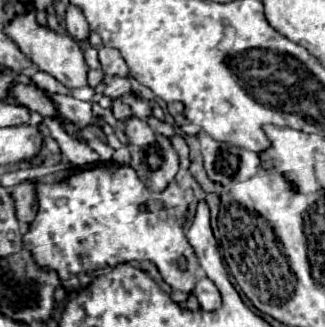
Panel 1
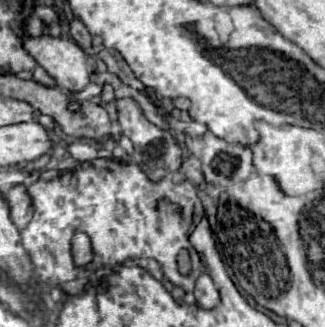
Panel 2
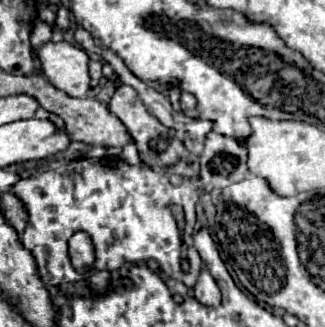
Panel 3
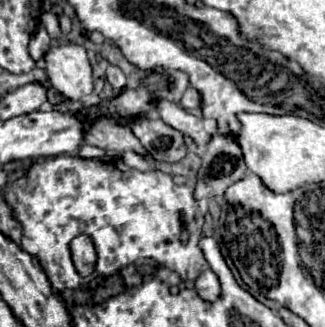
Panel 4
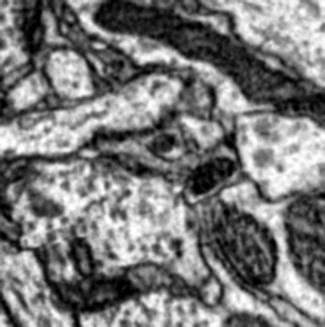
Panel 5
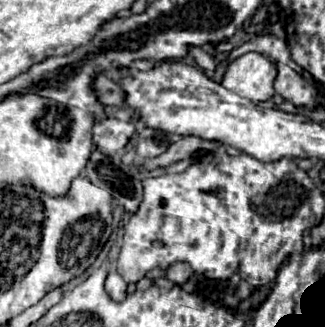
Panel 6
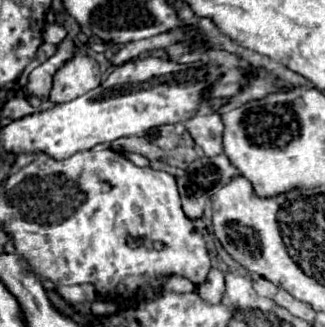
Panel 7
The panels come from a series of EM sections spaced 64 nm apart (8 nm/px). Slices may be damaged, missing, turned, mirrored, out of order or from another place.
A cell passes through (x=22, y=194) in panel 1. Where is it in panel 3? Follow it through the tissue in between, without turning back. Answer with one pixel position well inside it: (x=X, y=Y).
(x=15, y=214)

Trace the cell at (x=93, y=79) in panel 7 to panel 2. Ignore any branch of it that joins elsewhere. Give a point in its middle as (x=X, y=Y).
(x=66, y=63)

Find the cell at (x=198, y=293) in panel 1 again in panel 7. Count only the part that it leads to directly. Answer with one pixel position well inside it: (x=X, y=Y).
(x=213, y=289)

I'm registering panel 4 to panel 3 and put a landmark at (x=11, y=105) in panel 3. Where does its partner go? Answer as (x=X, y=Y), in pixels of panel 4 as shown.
(x=17, y=101)

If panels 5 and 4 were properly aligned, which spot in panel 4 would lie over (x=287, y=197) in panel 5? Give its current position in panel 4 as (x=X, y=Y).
(x=289, y=190)

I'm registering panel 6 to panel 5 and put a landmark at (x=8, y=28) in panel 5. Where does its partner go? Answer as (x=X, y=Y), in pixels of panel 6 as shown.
(x=311, y=29)

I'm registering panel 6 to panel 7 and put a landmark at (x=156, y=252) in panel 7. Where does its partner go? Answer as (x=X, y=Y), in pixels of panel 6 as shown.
(x=171, y=250)

